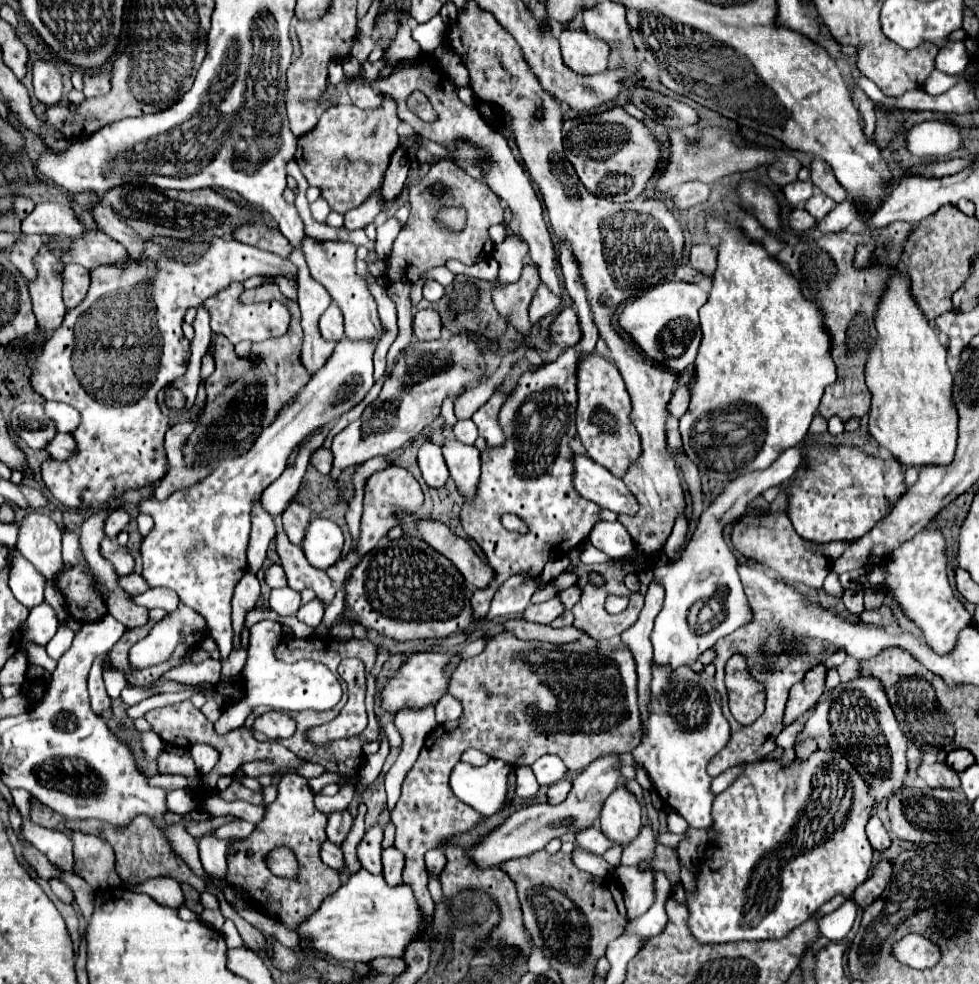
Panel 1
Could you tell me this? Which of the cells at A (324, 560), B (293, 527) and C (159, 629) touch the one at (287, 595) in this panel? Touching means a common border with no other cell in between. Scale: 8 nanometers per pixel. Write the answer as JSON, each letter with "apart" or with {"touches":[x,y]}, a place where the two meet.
{"A":"apart","B":"apart","C":"apart"}

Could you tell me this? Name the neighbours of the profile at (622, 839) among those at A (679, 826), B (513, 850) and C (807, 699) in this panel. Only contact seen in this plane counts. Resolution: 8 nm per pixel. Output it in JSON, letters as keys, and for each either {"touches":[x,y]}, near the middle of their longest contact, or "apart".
{"A":"apart","B":{"touches":[604,802]},"C":"apart"}

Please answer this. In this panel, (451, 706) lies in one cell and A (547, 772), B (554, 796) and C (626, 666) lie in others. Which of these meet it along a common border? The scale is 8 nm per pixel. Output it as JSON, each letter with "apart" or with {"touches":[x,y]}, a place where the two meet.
{"A":"apart","B":"apart","C":{"touches":[461,708]}}

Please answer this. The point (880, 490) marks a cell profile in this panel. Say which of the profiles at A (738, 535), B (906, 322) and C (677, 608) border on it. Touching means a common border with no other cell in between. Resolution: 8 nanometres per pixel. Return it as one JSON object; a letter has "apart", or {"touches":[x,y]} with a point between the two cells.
{"A":{"touches":[795,529]},"B":{"touches":[897,460]},"C":{"touches":[794,474]}}

